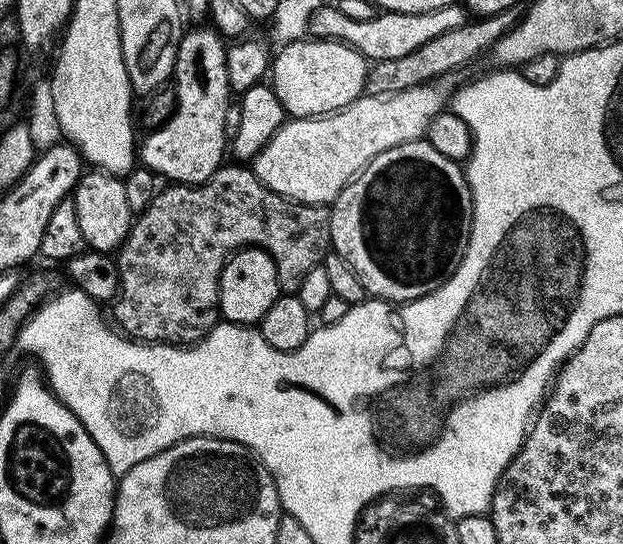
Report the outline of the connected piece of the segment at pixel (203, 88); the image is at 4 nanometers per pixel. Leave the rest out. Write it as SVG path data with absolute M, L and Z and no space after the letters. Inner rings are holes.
M213 28L208 30L186 29L181 36L177 63L173 69L172 85L177 89L177 109L174 114L157 129L148 131L149 139L145 142L144 165L152 170L154 175L161 174L173 184L188 184L199 186L222 165L224 154L227 154L227 139L225 136L225 114L231 108L231 91L228 84L225 52L227 46L221 34Z

